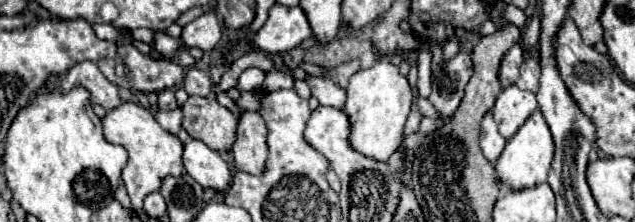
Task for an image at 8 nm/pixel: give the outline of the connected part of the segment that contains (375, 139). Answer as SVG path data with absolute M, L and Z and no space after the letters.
M377 59L371 69L357 71L349 79L343 111L351 121L351 147L365 157L387 163L403 141L403 127L411 109L411 87L407 77L389 59Z

